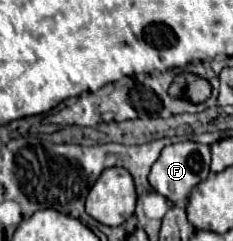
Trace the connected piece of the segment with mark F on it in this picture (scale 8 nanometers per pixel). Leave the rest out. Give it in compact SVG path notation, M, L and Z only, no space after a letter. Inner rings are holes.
M195 141L173 143L173 145L167 145L161 151L159 159L153 163L151 175L149 175L149 183L151 183L153 189L157 189L169 201L173 201L173 203L187 203L191 187L195 187L201 179L209 177L209 173L211 173L209 171L209 163L211 163L209 145L195 143Z

